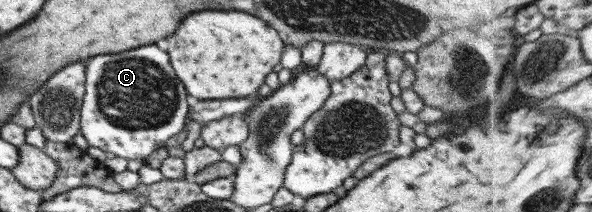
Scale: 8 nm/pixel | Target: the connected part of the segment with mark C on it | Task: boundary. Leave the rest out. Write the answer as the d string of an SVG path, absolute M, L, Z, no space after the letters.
M146 44L118 54L92 56L86 62L84 74L84 94L79 110L79 133L85 138L88 146L110 152L114 157L144 160L150 152L164 147L164 142L170 136L178 134L182 128L185 128L184 120L190 104L186 104L184 86L174 76L166 52L158 50L154 44Z

